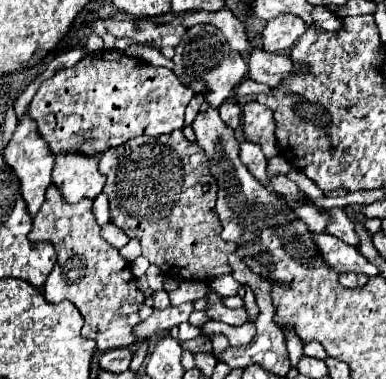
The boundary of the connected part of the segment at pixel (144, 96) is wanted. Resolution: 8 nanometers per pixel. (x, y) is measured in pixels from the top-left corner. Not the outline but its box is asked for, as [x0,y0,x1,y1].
[29,50,193,154]

